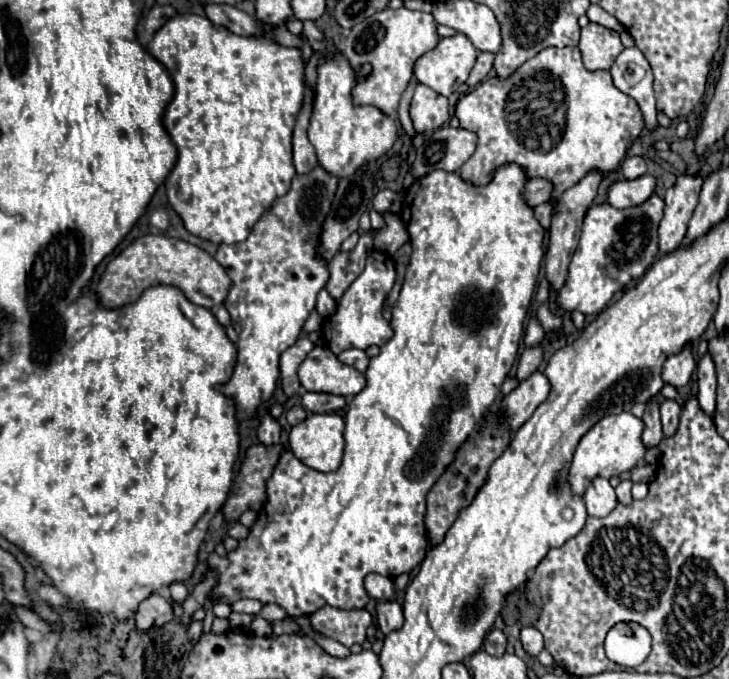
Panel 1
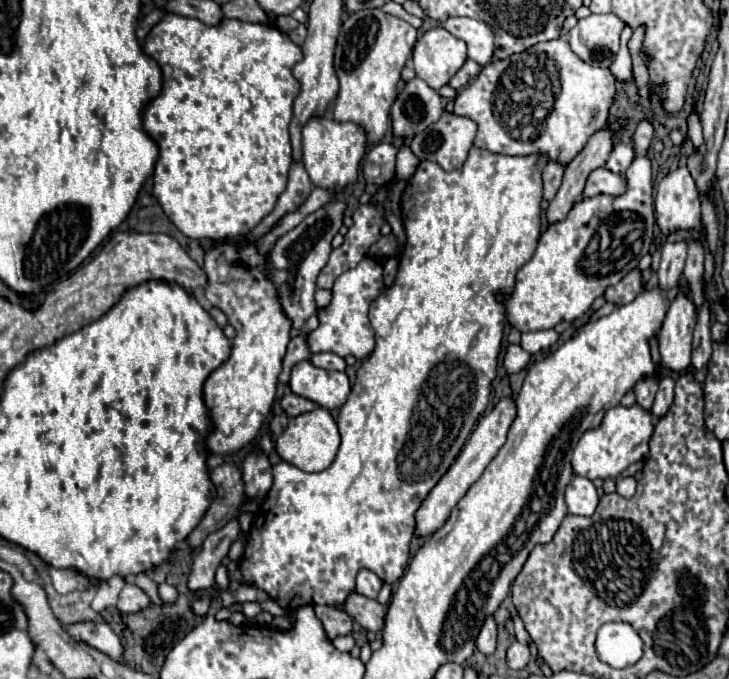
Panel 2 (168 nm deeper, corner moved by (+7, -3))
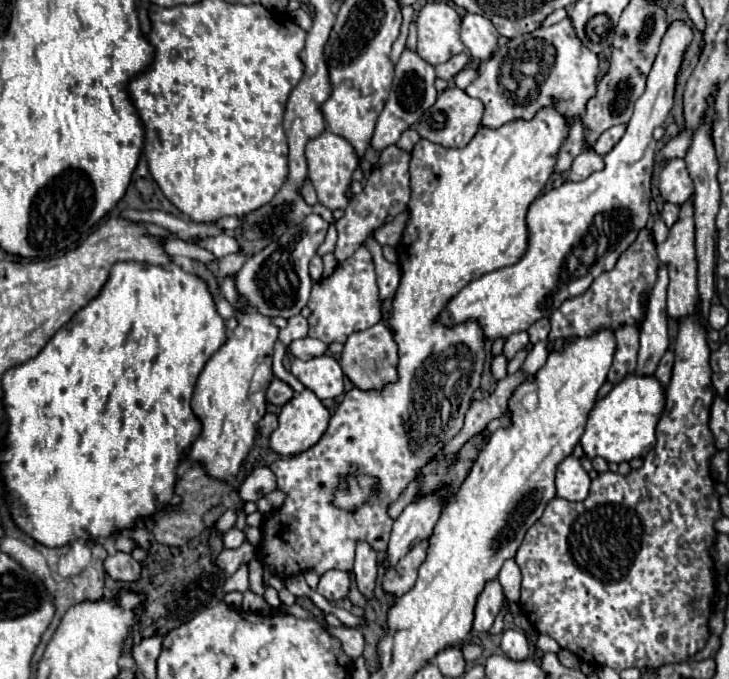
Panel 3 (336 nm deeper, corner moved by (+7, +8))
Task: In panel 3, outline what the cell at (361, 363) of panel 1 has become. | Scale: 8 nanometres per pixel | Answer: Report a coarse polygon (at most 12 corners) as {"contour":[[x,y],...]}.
{"contour":[[317,338],[293,340],[287,352],[309,360],[327,352]]}

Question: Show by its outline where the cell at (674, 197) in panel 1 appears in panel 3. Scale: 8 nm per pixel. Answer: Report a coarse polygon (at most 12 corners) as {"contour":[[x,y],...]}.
{"contour":[[681,158],[669,160],[659,174],[665,202],[683,204],[693,182]]}

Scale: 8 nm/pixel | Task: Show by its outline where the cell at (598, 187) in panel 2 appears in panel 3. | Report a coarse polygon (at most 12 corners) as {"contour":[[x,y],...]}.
{"contour":[[585,148],[571,164],[569,180],[601,170],[603,158]]}

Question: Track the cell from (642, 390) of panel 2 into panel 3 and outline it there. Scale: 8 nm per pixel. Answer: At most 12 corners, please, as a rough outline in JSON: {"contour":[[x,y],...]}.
{"contour":[[667,266],[641,324],[637,374],[653,374],[669,346]]}

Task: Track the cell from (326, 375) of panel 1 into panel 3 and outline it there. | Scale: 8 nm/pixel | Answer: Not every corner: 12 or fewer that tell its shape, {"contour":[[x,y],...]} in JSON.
{"contour":[[329,356],[293,358],[291,374],[317,398],[343,394],[343,370]]}

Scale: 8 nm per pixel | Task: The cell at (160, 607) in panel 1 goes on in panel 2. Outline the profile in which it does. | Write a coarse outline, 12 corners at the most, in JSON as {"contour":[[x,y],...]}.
{"contour":[[133,583],[119,593],[117,609],[137,613],[151,605],[149,597]]}

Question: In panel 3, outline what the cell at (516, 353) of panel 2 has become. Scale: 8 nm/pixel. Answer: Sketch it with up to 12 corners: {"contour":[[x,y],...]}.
{"contour":[[503,354],[491,364],[495,380],[507,376],[507,360]]}

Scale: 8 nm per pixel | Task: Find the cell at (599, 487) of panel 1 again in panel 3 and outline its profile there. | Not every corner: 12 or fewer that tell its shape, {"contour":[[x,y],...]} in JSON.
{"contour":[[567,456],[557,466],[559,498],[581,502],[591,478],[577,458]]}

